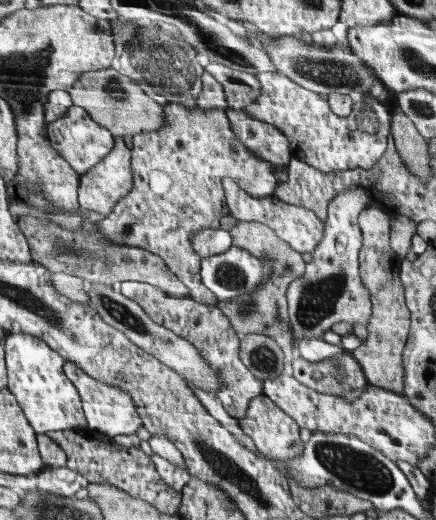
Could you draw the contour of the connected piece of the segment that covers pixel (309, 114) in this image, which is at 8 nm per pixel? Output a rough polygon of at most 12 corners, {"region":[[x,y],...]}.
{"region":[[278,72],[258,73],[248,116],[326,173],[370,169],[394,110],[370,97],[348,117]]}

